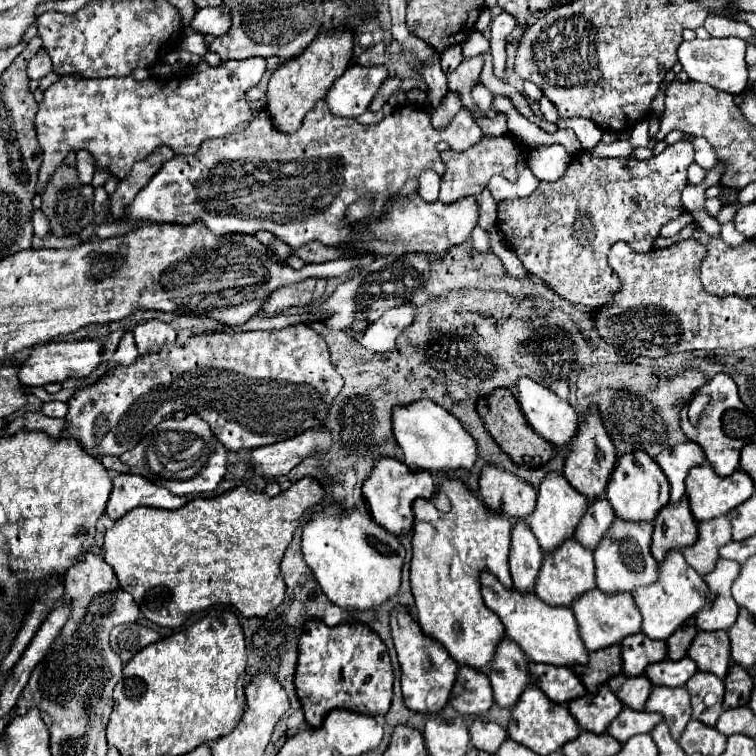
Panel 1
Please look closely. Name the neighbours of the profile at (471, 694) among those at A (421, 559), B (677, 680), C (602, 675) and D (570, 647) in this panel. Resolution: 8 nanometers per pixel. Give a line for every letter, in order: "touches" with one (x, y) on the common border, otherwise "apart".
A: touches (470, 667)
B: apart
C: apart
D: apart

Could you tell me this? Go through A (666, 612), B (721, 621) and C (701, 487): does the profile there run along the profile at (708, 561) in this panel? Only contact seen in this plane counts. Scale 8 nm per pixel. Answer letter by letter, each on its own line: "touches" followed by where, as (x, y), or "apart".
A: touches (690, 565)
B: touches (713, 568)
C: touches (712, 519)

